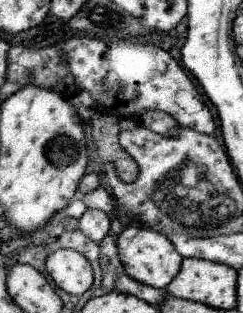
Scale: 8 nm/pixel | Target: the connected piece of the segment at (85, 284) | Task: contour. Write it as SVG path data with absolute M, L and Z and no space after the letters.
M56 249L46 258L46 272L52 282L68 292L80 296L93 283L93 266L78 251L72 249Z

